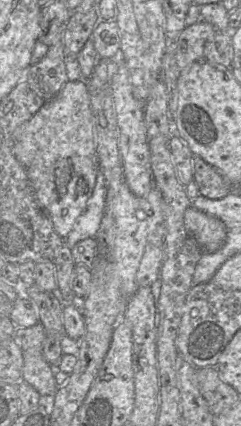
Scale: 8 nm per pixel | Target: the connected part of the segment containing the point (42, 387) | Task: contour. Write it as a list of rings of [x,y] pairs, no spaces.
[[[24,354],[22,379],[33,386],[42,397],[51,397],[57,388],[55,373],[57,367],[51,366],[43,354]]]

